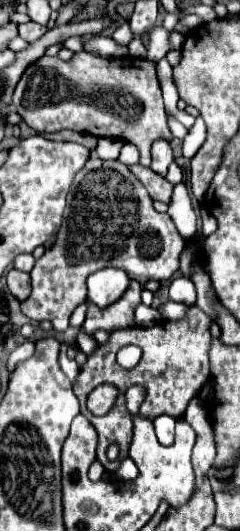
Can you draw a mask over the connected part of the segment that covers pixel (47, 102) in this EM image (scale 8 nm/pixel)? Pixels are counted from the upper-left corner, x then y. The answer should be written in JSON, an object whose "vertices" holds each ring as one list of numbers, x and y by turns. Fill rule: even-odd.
{"vertices":[[86,51,76,53,72,61,44,57,28,67,28,73,22,75,18,83,16,113,36,133,70,129,134,143,140,151,140,165,144,167,150,167,150,147,154,141,174,139,166,123,156,63,136,57,102,59]]}

